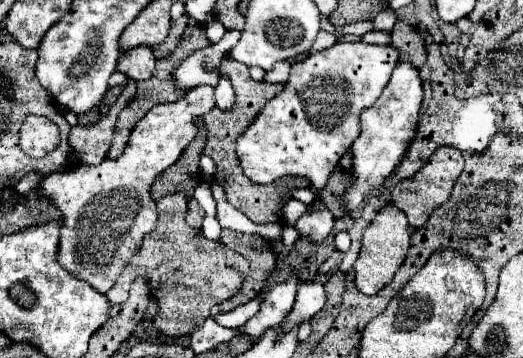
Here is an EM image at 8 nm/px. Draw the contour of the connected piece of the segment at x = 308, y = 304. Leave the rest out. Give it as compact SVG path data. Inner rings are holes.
M316 280L302 282L300 288L298 288L298 294L296 294L294 308L288 314L288 318L284 318L284 322L280 324L280 332L278 334L286 334L292 328L312 320L322 310L324 302L326 302L326 294L324 294L322 282L316 282Z

